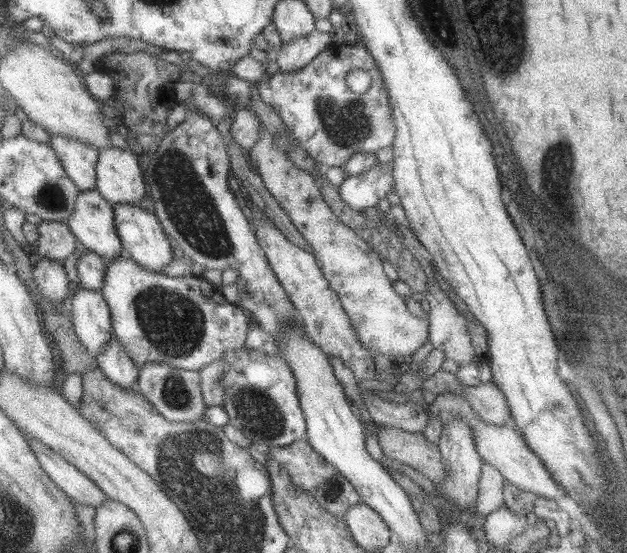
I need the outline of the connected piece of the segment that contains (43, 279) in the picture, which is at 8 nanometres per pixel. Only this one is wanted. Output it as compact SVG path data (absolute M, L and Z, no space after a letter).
M47 258L37 259L34 275L42 294L55 305L71 299L69 295L71 282L69 282L69 276L67 276L63 262Z

